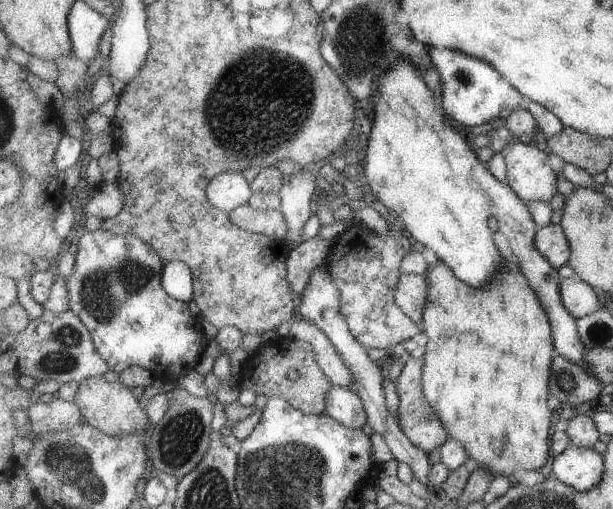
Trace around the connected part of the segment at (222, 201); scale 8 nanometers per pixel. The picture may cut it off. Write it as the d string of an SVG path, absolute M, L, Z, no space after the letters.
M241 170L237 173L223 173L211 181L207 187L207 197L209 201L226 212L231 213L234 209L247 206L249 199L254 195L249 181L241 175Z

